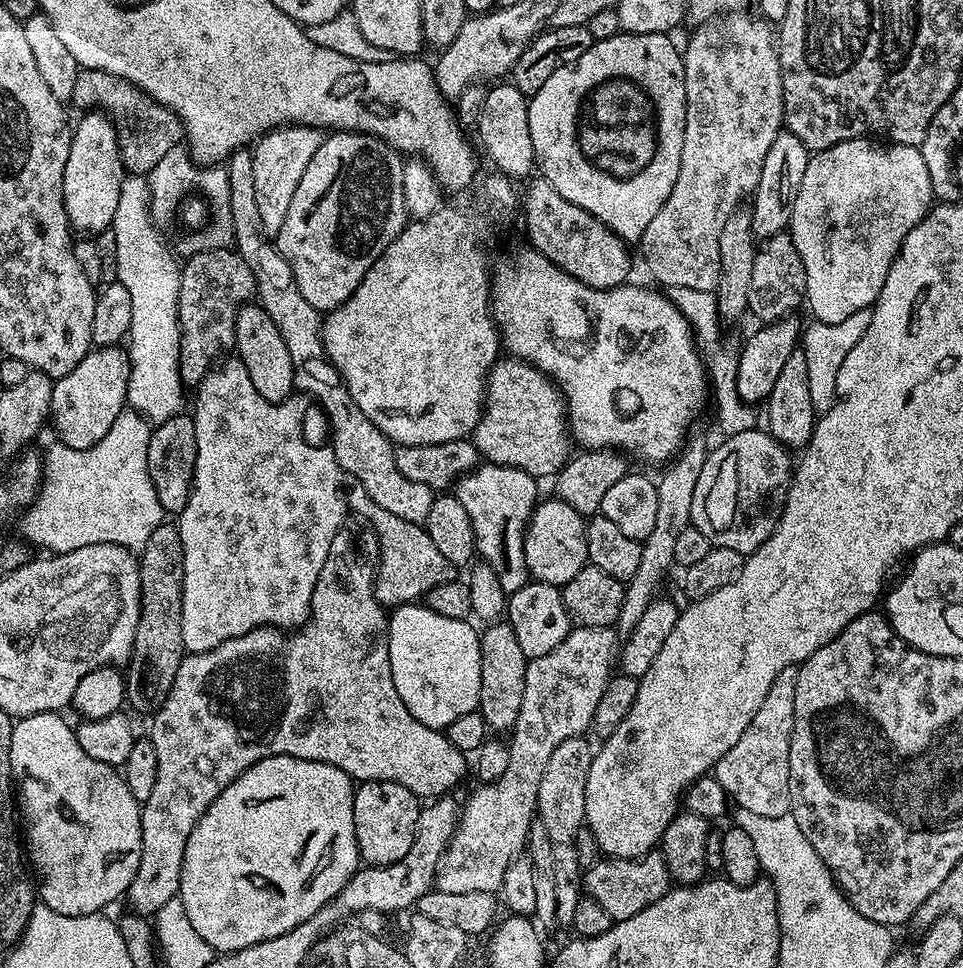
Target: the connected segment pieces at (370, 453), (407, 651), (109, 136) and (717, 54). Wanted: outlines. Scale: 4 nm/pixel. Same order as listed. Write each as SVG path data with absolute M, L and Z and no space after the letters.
M316 380L312 384L311 395L320 399L324 412L328 415L328 424L332 427L332 440L330 446L336 455L336 461L340 464L341 473L352 472L352 480L362 485L366 494L378 502L390 514L398 514L398 518L413 520L418 525L423 525L426 514L430 514L430 506L434 499L434 489L430 486L422 486L422 482L410 482L402 470L398 470L396 461L396 448L362 410L350 398L350 394L344 388L343 383L331 384L328 380Z
M420 602L391 609L388 649L394 690L398 690L398 698L402 698L406 710L426 726L447 730L454 718L480 707L480 632L470 625L468 620L446 618Z
M89 111L80 121L75 121L70 142L70 158L62 178L62 194L68 223L80 234L95 234L112 227L126 169L120 157L120 137L105 113Z
M737 10L731 14L721 15L707 22L701 23L700 28L688 40L688 45L683 45L684 81L686 82L686 126L682 138L682 162L678 166L678 182L674 182L674 190L670 190L670 198L662 202L662 210L654 214L650 226L646 226L646 234L638 242L638 249L644 255L644 264L648 272L657 280L657 285L665 289L689 288L690 290L706 290L715 292L720 283L720 251L718 238L722 234L722 226L726 226L726 218L738 207L741 207L740 196L747 197L755 192L758 178L762 174L762 162L766 158L768 141L773 140L784 128L784 95L782 94L782 70L780 69L780 54L777 41L774 39L773 25L759 15L747 16L747 11Z

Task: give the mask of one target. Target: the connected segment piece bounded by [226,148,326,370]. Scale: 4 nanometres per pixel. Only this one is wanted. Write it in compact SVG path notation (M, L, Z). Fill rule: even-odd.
M240 148L232 153L226 161L230 180L230 200L228 220L232 224L232 236L236 239L235 251L250 266L256 283L256 296L261 308L270 314L274 326L278 326L278 334L282 334L282 342L286 342L286 350L290 350L292 365L297 370L304 370L311 360L324 360L324 338L322 335L322 314L306 298L302 298L302 290L294 282L294 274L282 258L275 243L266 234L262 226L262 217L258 211L254 191L254 158L248 148Z

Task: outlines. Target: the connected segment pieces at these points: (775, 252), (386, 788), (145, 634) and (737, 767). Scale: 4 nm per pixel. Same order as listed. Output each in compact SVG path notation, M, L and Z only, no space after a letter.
M783 231L767 237L756 250L754 270L750 274L748 312L756 315L760 322L783 320L785 316L793 315L799 304L801 307L805 303L805 290L806 274L802 258L794 246L791 235Z
M366 780L354 791L354 834L356 845L360 851L361 861L365 865L377 868L390 866L406 854L410 854L410 846L416 841L416 829L420 827L421 801L406 786L389 780Z
M165 522L146 538L146 546L139 549L140 562L140 614L138 630L134 636L132 655L126 664L126 700L136 712L155 713L174 684L174 674L184 661L186 649L182 642L182 586L184 585L184 555L180 529L175 523Z
M787 668L774 678L774 686L770 686L770 694L766 694L766 702L758 706L758 714L746 726L742 738L738 738L735 746L730 746L726 754L718 761L714 775L722 788L726 790L728 799L736 808L750 810L750 814L763 814L766 818L778 818L789 815L790 802L790 738L794 730L794 686L796 685L796 668Z

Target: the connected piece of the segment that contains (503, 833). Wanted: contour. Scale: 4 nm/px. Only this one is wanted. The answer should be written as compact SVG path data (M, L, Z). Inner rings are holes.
M573 627L550 654L542 654L542 658L528 661L526 670L526 691L522 694L522 710L518 710L515 728L511 729L508 753L510 766L502 778L491 780L489 784L480 784L477 792L467 801L463 801L460 809L460 821L456 833L440 859L440 867L436 869L435 891L446 894L474 894L475 892L499 893L502 878L506 874L506 866L514 862L516 857L525 851L528 842L528 831L537 815L538 786L542 786L542 770L546 770L546 762L550 762L550 754L566 738L584 736L592 727L594 709L602 698L602 690L606 690L608 681L614 672L614 657L618 652L618 637L615 627L589 628Z

